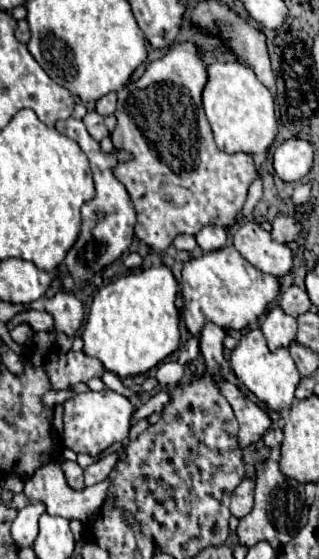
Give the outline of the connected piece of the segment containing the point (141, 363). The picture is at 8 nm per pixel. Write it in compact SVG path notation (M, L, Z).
M166 265L142 269L138 273L120 277L114 283L108 283L94 295L94 301L90 305L90 313L82 335L84 353L100 359L104 367L120 375L120 379L134 377L156 367L160 361L164 361L170 353L174 353L180 347L180 311L174 305L176 295L178 295L178 281L174 279L172 271Z

